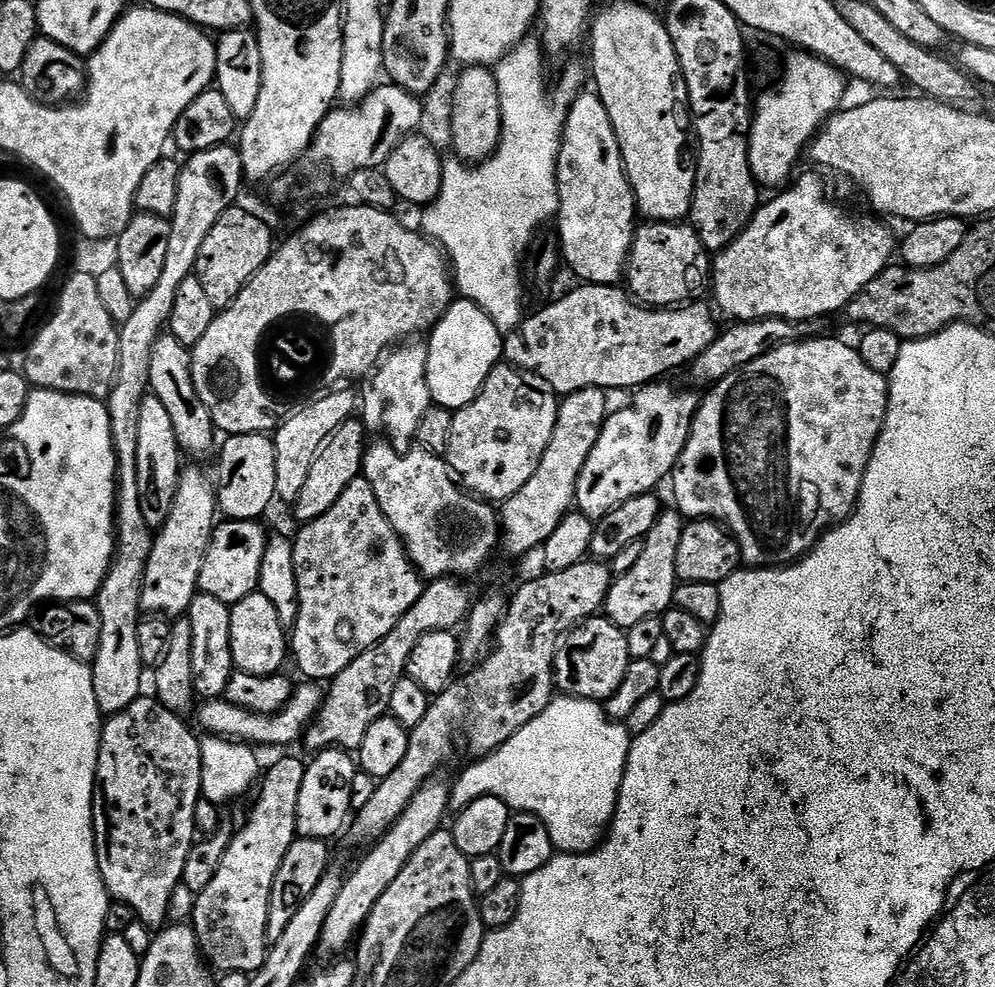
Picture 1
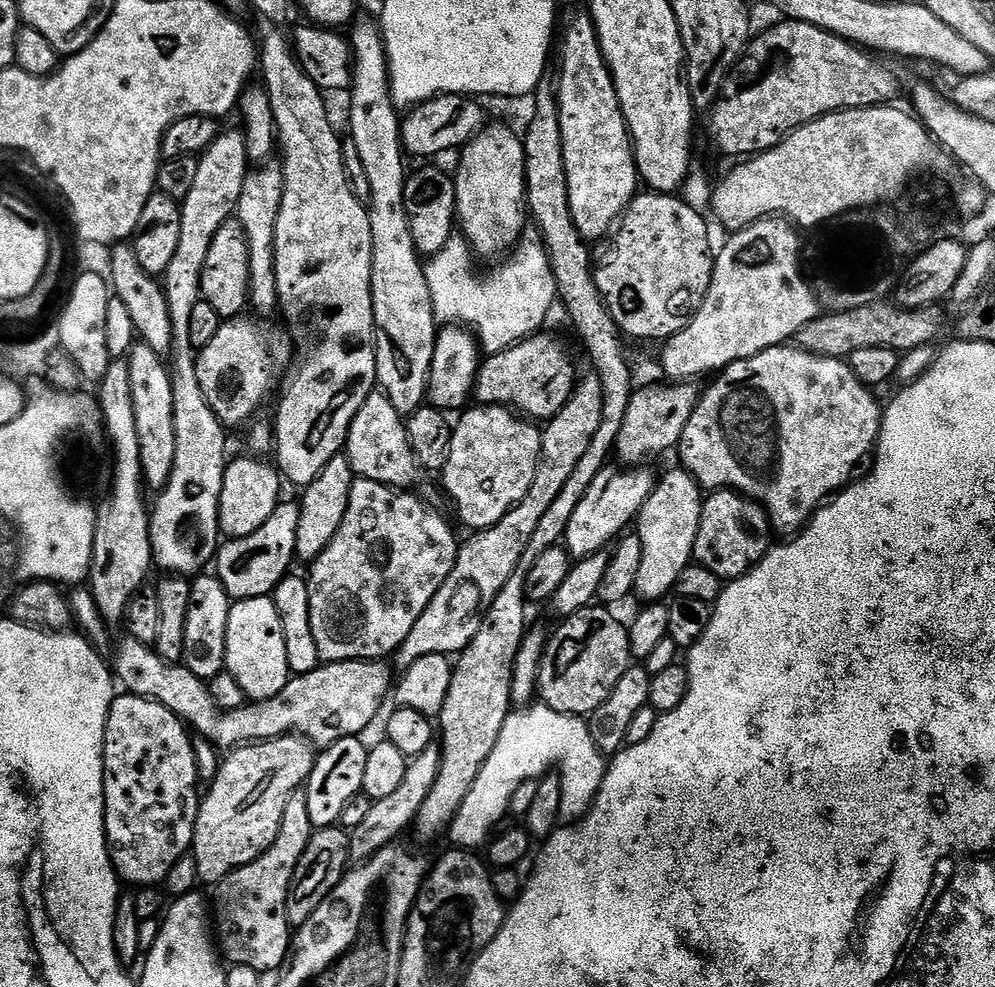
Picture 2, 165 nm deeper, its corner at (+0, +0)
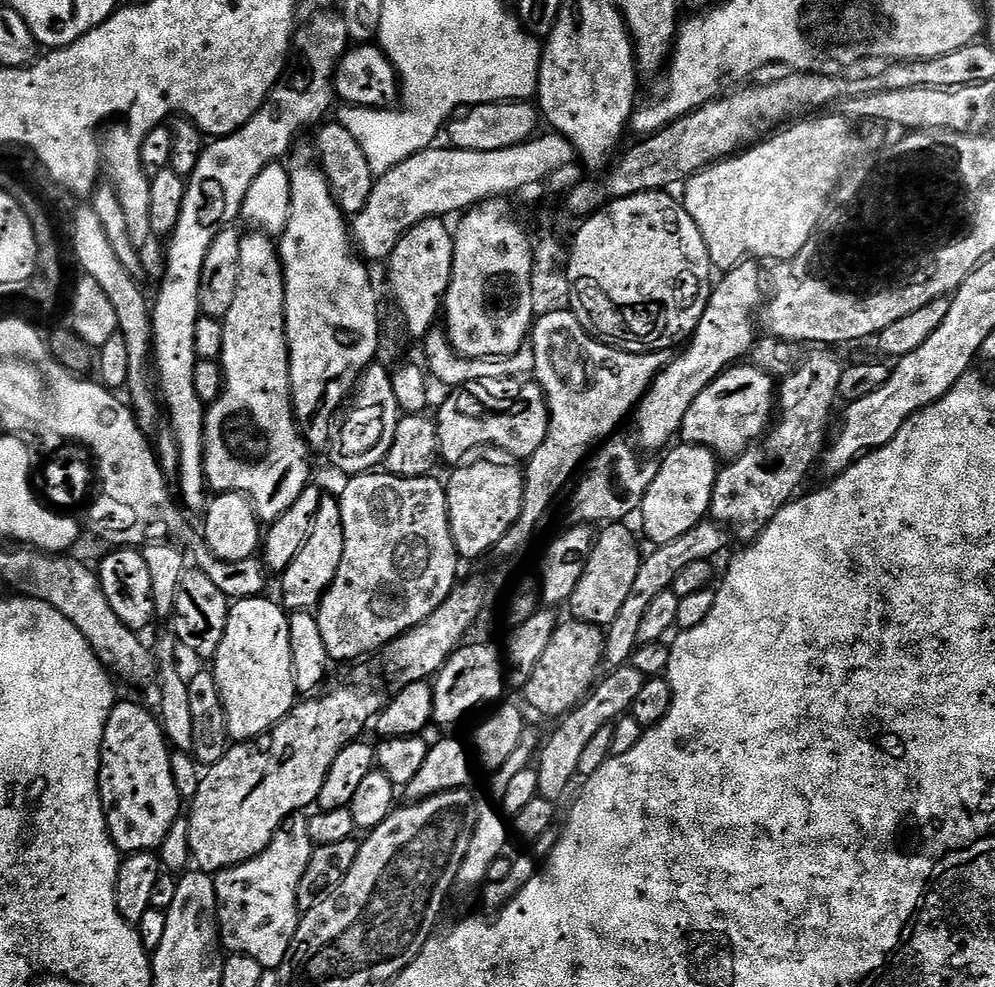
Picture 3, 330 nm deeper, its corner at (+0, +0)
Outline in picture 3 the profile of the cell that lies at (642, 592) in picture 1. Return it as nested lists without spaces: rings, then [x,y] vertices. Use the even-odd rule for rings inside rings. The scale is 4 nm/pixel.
[[[677,443],[675,446],[667,449],[664,461],[661,462],[660,468],[655,469],[656,477],[644,495],[644,501],[640,503],[638,517],[640,524],[644,527],[646,535],[652,539],[653,545],[674,542],[674,538],[682,538],[686,530],[694,530],[709,515],[712,507],[712,495],[714,494],[714,482],[718,471],[718,457],[716,453],[711,452],[708,448],[703,448],[701,444]]]

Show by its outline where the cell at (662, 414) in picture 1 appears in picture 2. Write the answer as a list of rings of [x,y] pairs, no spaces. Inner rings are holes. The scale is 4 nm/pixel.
[[[606,466],[594,478],[594,482],[590,482],[590,490],[586,490],[582,502],[578,502],[578,510],[574,510],[574,516],[564,531],[562,544],[569,557],[583,558],[605,551],[610,542],[615,541],[627,529],[624,527],[639,517],[642,506],[654,487],[654,476],[646,469],[644,466],[636,466],[631,470],[615,472],[612,466]]]

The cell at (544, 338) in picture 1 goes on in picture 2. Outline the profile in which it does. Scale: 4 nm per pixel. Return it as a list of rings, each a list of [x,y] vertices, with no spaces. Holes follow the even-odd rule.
[[[537,334],[519,340],[506,350],[491,353],[481,363],[474,389],[477,405],[511,406],[517,413],[536,422],[550,421],[560,413],[562,406],[566,406],[572,396],[578,375],[572,366],[572,356],[567,346],[552,336],[544,335]]]

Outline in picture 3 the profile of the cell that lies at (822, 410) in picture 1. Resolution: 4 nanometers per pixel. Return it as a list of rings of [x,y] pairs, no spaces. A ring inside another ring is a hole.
[[[733,366],[721,372],[717,380],[710,381],[694,398],[690,410],[686,410],[682,440],[686,444],[701,444],[703,448],[710,449],[720,458],[735,458],[747,452],[753,444],[757,443],[767,433],[774,420],[774,380],[762,370],[751,366]]]

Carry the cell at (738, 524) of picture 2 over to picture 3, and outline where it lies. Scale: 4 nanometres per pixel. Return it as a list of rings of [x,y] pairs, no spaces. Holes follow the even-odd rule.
[[[816,350],[778,384],[778,411],[775,423],[766,435],[747,452],[719,469],[714,482],[710,516],[715,523],[731,530],[743,542],[755,541],[780,508],[801,491],[800,483],[808,476],[812,463],[825,451],[824,435],[832,416],[832,403],[837,403],[838,378],[845,365],[832,350]]]

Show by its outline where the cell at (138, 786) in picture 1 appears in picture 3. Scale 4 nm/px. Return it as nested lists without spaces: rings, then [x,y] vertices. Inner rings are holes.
[[[117,702],[106,722],[106,730],[100,747],[100,801],[108,823],[108,833],[114,846],[122,854],[133,852],[156,852],[170,834],[170,826],[181,819],[182,801],[178,786],[174,786],[172,773],[172,752],[159,719],[152,716],[140,704]]]

